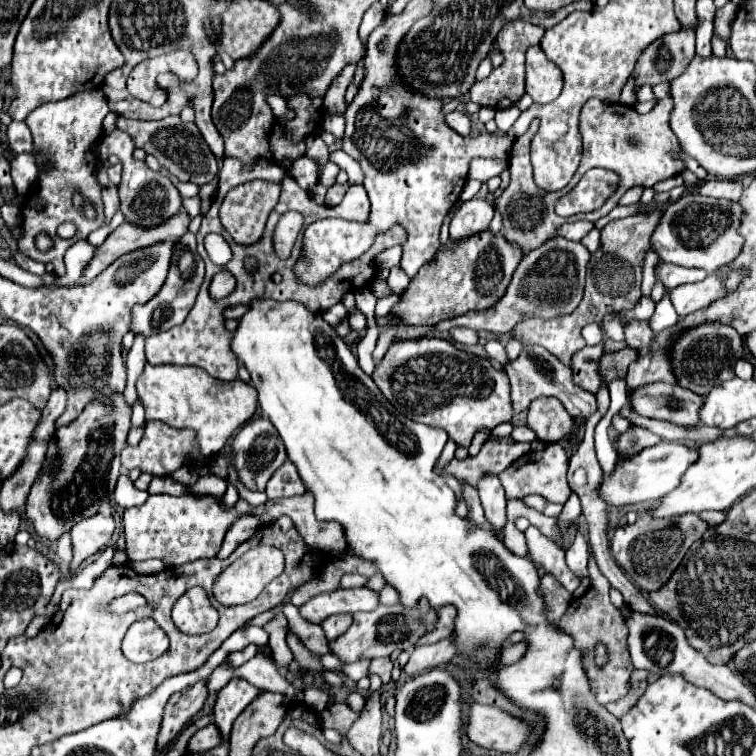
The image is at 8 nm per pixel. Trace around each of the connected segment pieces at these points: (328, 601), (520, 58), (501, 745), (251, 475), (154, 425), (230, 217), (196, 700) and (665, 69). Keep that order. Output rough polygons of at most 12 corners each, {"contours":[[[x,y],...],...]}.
{"contours":[[[335,589],[301,605],[301,617],[321,623],[335,613],[373,611],[377,593]],[[521,19],[497,35],[505,61],[469,91],[481,107],[507,109],[525,93],[525,51],[543,27]],[[473,703],[465,735],[479,747],[517,751],[529,725]],[[267,419],[233,437],[233,469],[251,491],[287,457]],[[147,421],[141,443],[125,447],[125,471],[157,477],[199,463],[193,431]],[[249,181],[219,211],[237,243],[257,243],[281,183]],[[201,679],[169,697],[157,751],[183,731],[209,695]],[[695,31],[653,41],[635,63],[635,85],[669,83],[695,57]]]}

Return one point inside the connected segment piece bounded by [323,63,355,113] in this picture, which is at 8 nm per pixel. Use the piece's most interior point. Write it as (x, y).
(334, 99)

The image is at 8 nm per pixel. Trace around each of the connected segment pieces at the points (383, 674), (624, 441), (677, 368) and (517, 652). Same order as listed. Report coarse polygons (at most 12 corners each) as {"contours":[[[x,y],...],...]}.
{"contours":[[[391,657],[371,661],[369,673],[377,673],[383,685],[391,681]],[[631,425],[619,435],[619,455],[633,455],[659,441],[655,433]],[[729,325],[685,331],[673,351],[677,383],[701,397],[743,355]],[[525,643],[509,645],[503,651],[505,663],[515,663],[525,653]]]}

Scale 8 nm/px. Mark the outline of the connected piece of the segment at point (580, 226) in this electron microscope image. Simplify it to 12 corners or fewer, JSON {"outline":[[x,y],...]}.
{"outline":[[591,221],[563,223],[559,237],[581,241],[593,229]]}

